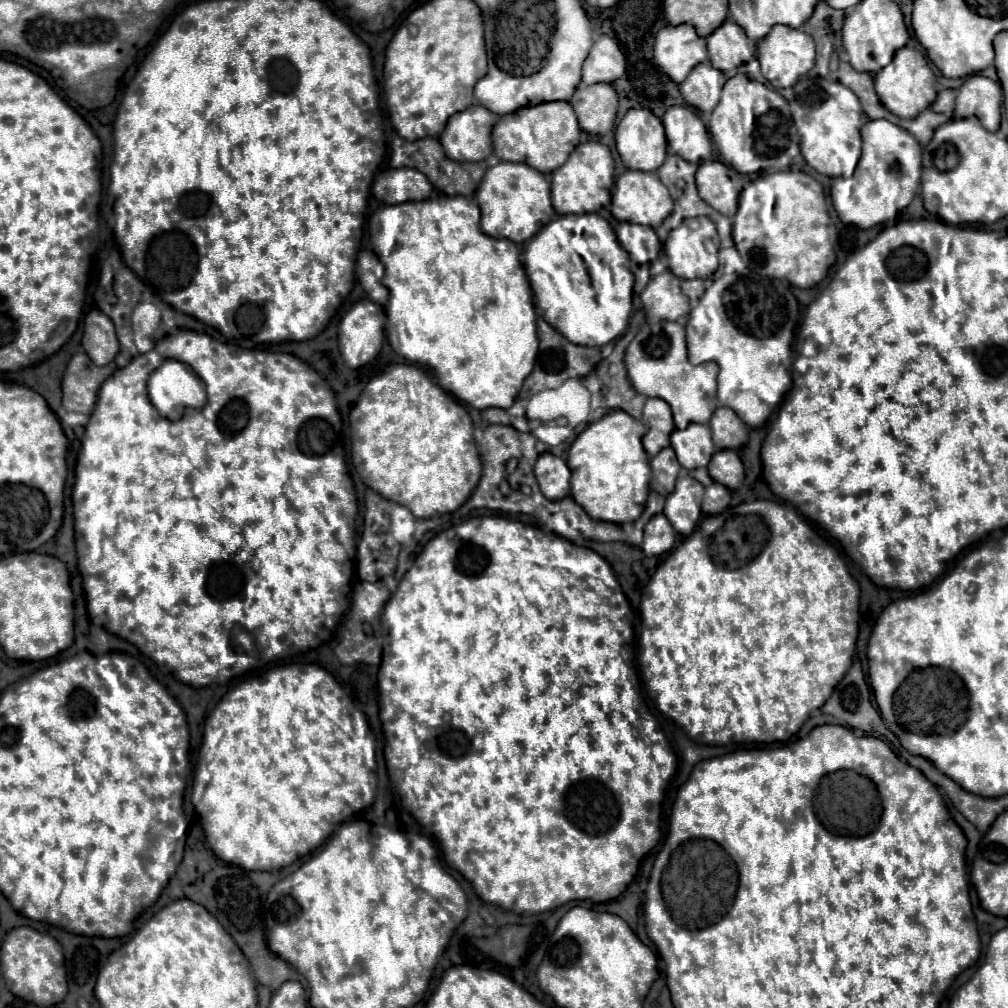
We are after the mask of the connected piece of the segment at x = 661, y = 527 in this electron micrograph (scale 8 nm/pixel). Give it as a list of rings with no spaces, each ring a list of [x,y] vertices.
[[[660,513],[660,515],[654,515],[644,527],[642,551],[648,557],[662,555],[674,547],[674,541],[676,541],[676,531],[672,529],[670,521]]]

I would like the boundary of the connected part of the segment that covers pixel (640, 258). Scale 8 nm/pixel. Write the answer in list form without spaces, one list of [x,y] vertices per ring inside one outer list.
[[[620,223],[616,227],[616,237],[630,259],[634,263],[640,263],[639,269],[634,273],[634,291],[640,294],[651,278],[647,263],[659,256],[662,244],[653,228],[634,223]]]

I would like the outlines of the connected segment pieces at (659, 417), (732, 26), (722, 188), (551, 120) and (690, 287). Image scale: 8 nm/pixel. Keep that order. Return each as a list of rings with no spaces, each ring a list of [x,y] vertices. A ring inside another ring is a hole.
[[[646,399],[642,423],[646,425],[646,435],[642,437],[644,449],[650,457],[654,457],[660,449],[670,445],[670,433],[674,431],[672,411],[666,401],[660,399]]]
[[[726,19],[716,31],[706,37],[706,41],[710,61],[720,71],[732,71],[754,59],[750,39],[746,37],[744,29],[732,19]]]
[[[720,161],[702,163],[696,171],[696,187],[700,197],[718,213],[732,217],[738,207],[738,195],[746,179]]]
[[[550,101],[518,109],[510,115],[500,117],[500,121],[492,129],[494,153],[502,161],[526,163],[540,173],[552,173],[554,169],[558,169],[578,145],[578,137],[580,127],[576,121],[576,113],[568,101]]]
[[[682,279],[682,281],[680,281],[680,285],[682,285],[684,295],[690,299],[690,305],[694,307],[694,305],[696,305],[696,301],[700,299],[700,295],[704,293],[704,281],[702,281],[702,279],[692,279],[692,281]]]

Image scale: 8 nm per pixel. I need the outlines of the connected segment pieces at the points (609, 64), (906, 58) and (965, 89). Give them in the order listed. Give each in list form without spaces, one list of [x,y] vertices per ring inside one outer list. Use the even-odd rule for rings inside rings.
[[[600,35],[582,67],[582,83],[614,83],[618,77],[622,77],[626,71],[626,59],[618,47],[618,41]]]
[[[912,47],[898,49],[890,65],[886,65],[874,75],[874,83],[876,83],[876,93],[880,101],[886,105],[886,109],[904,119],[916,117],[920,111],[928,109],[936,99],[936,77],[926,57],[918,49],[912,49]]]
[[[972,75],[968,77],[962,87],[958,89],[954,117],[978,117],[984,129],[998,131],[1000,119],[1002,119],[1002,87],[1000,83],[982,77]]]

